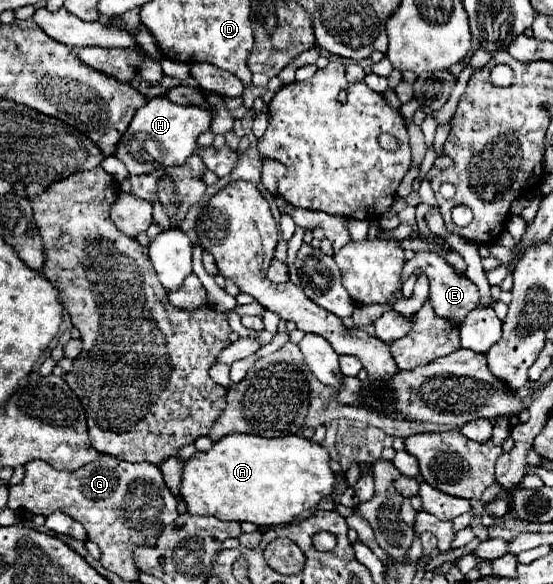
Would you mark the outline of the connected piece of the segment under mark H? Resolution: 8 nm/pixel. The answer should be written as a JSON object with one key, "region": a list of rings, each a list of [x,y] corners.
{"region":[[[164,97],[150,99],[144,107],[140,107],[122,135],[116,147],[116,159],[120,159],[130,175],[150,173],[158,167],[182,165],[190,155],[194,155],[198,143],[198,135],[210,131],[210,111],[198,105],[176,105]]]}

